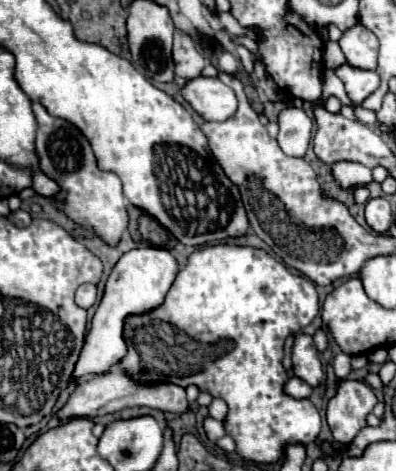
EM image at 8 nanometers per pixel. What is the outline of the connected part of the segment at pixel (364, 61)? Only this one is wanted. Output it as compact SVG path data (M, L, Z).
M356 23L354 27L346 29L340 37L338 45L342 47L346 61L358 69L376 69L378 57L378 39L376 35L366 29L364 25Z

